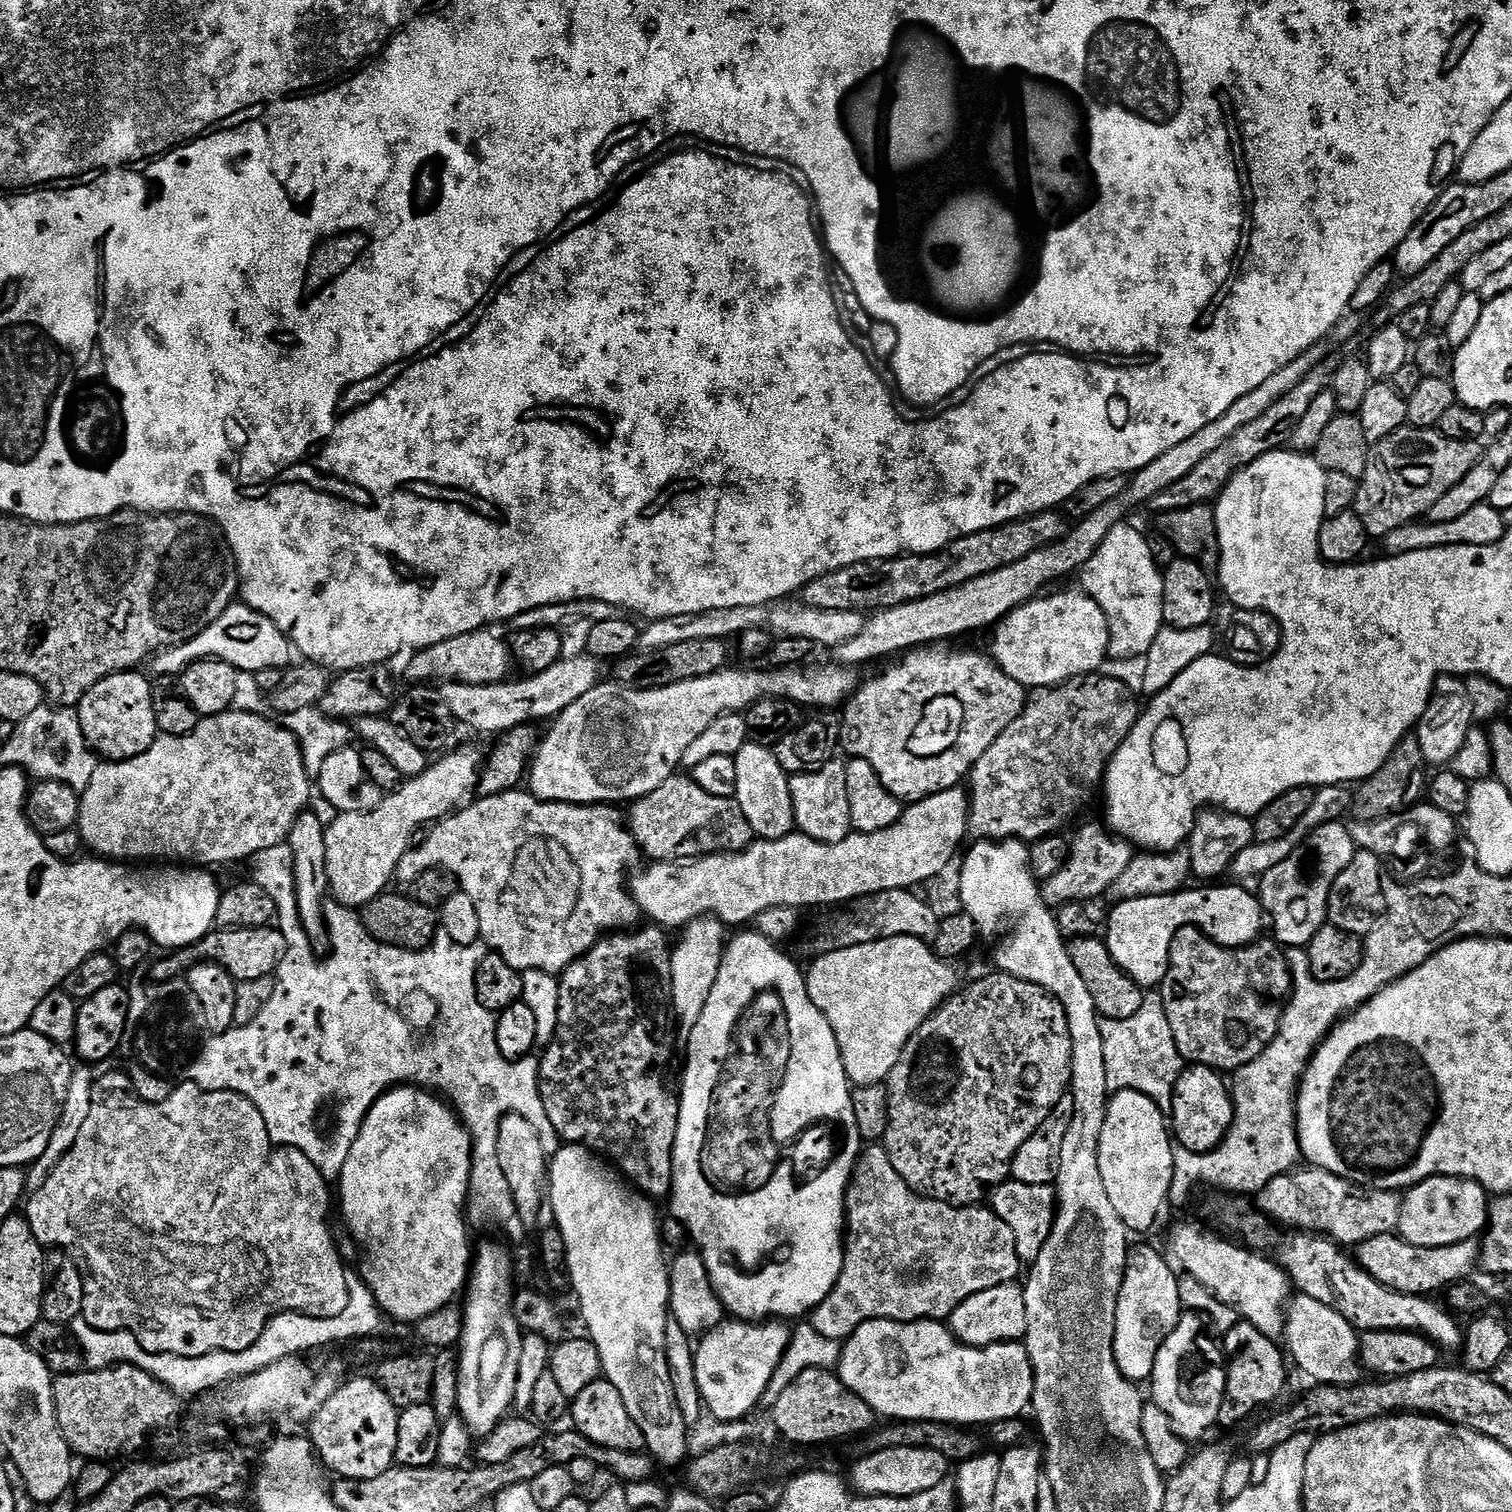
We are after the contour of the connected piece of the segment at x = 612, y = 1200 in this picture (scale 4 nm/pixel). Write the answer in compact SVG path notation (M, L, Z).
M564 1144L555 1149L548 1165L546 1196L550 1204L552 1200L555 1227L566 1242L570 1288L576 1291L580 1316L588 1327L587 1339L600 1355L603 1379L610 1381L618 1394L622 1394L630 1418L634 1418L638 1430L642 1430L647 1455L660 1466L683 1465L689 1455L690 1425L684 1420L682 1410L678 1410L674 1386L670 1382L670 1366L666 1362L670 1264L667 1259L664 1261L666 1248L661 1241L661 1221L656 1220L656 1208L652 1205L655 1203L623 1179L611 1163L581 1144Z

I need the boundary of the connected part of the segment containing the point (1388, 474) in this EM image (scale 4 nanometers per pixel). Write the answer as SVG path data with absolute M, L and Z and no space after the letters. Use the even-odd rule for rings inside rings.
M1399 428L1390 438L1371 445L1366 470L1359 478L1356 517L1366 526L1369 537L1383 538L1403 524L1419 521L1446 494L1470 474L1482 455L1480 440L1454 442L1431 428Z

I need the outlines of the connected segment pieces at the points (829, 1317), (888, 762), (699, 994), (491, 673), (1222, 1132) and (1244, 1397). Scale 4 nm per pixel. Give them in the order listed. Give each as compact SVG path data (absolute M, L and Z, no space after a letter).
M868 1146L861 1151L860 1157L852 1168L852 1178L848 1181L848 1192L844 1196L844 1210L847 1236L844 1244L842 1274L838 1278L834 1290L830 1290L830 1294L826 1294L826 1298L810 1313L811 1326L814 1330L818 1330L818 1334L822 1334L822 1338L843 1342L851 1336L852 1331L858 1326L862 1326L862 1322L870 1322L871 1320L947 1321L951 1317L952 1311L962 1302L966 1302L966 1298L970 1298L974 1294L982 1294L982 1290L990 1290L994 1286L1013 1283L1017 1279L1016 1275L1019 1274L1020 1267L1022 1267L1022 1261L1014 1242L1014 1230L1010 1230L1010 1226L1006 1226L1006 1222L1002 1222L1002 1218L998 1218L998 1214L992 1211L991 1207L957 1207L955 1204L946 1204L943 1200L932 1200L928 1196L921 1196L900 1177L898 1170L894 1170L888 1157L888 1151L883 1146Z
M925 646L901 655L899 659L892 662L897 662L897 664L890 665L881 676L876 676L873 680L866 681L865 684L863 681L856 691L848 697L842 708L840 742L843 751L845 753L848 751L849 757L870 762L870 766L874 766L874 774L878 774L882 786L886 786L886 790L890 790L890 794L902 802L925 800L942 790L957 787L961 783L960 779L963 776L965 779L971 773L973 766L978 762L978 758L982 758L982 754L986 754L986 750L990 750L990 746L994 746L998 734L1002 734L1002 730L1006 730L1006 726L1010 726L1010 722L1018 719L1024 709L1026 699L1024 685L1014 682L1014 678L1010 678L996 665L991 655L984 653L983 656L980 652L963 652L960 648L952 647L956 646Z
M704 916L694 920L683 929L684 937L672 949L672 1010L675 1023L681 1033L691 1032L693 1026L702 1018L702 1010L706 1010L706 998L710 998L710 990L714 990L714 982L718 982L718 970L724 961L724 950L730 940L726 933L726 925L715 916Z
M481 630L458 634L458 638L446 638L446 642L419 649L409 659L413 659L408 664L409 678L412 682L451 682L470 686L504 683L514 672L512 651L508 649L507 639L503 635L495 636L492 632L495 631Z
M1201 1064L1185 1067L1181 1071L1172 1095L1170 1128L1177 1145L1194 1152L1214 1151L1233 1124L1233 1102L1225 1077L1215 1068Z
M1244 1322L1241 1325L1241 1328L1234 1329L1228 1336L1229 1346L1240 1347L1240 1349L1230 1356L1226 1364L1228 1377L1218 1421L1221 1429L1232 1428L1235 1424L1250 1419L1259 1408L1274 1403L1276 1395L1283 1390L1284 1383L1288 1380L1289 1365L1286 1363L1286 1356L1281 1345L1270 1337L1262 1335L1251 1324Z

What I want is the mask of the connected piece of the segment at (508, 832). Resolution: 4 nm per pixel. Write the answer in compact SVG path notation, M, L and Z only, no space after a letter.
M520 791L480 796L471 801L472 805L445 816L424 841L419 841L420 848L418 844L408 849L402 862L398 862L395 879L408 886L429 868L452 872L459 891L468 894L478 910L480 940L491 951L506 958L522 974L559 974L585 956L601 936L631 929L637 923L635 920L641 919L640 907L626 887L628 867L638 857L636 839L628 831L622 812L620 816L619 807L558 804L540 800L531 791Z

